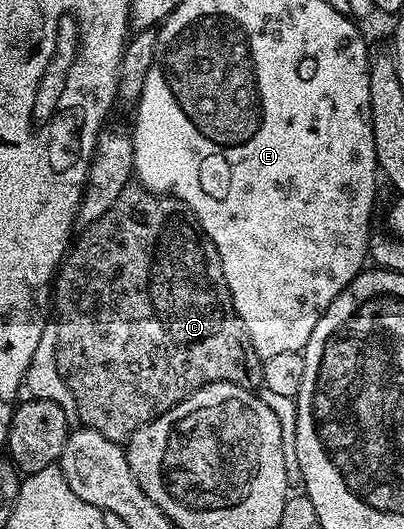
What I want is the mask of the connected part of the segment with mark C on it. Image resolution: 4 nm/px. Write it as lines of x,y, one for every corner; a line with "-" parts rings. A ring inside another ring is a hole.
130,183
114,199
114,207
106,211
94,223
83,226
80,238
75,238
74,244
67,250
66,256
54,278
54,313
56,318
56,362
62,379
66,379
66,387
70,387
70,395
74,395
76,404
75,416
80,417
81,426
106,435
106,439
117,443
127,442
134,431
150,423
158,415
170,411
183,397
196,389
215,381
225,381
241,385
243,389
258,390
263,386
262,367
264,362
248,342
248,332
236,314
232,302
232,293
226,283
226,275
222,271
222,263
218,259
218,251
214,243
201,231
195,217
189,213
177,197
165,197
162,193
152,193
139,183

